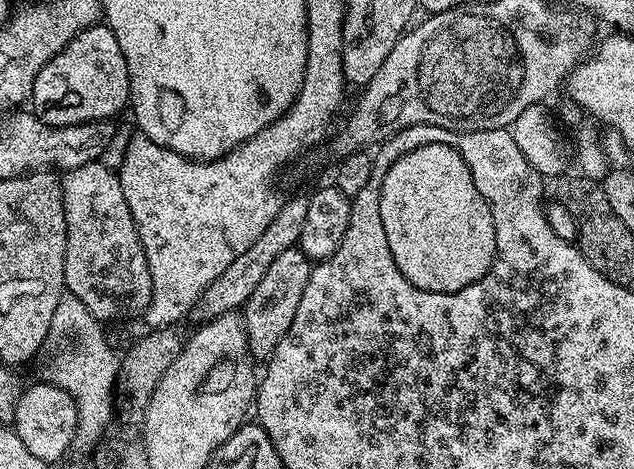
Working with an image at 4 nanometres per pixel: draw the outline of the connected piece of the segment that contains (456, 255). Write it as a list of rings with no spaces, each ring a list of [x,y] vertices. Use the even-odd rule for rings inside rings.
[[[444,143],[421,145],[412,151],[408,151],[404,156],[398,157],[396,163],[392,163],[392,167],[384,175],[384,183],[380,191],[380,220],[384,223],[384,235],[388,239],[388,251],[392,251],[392,259],[396,259],[396,267],[400,267],[400,271],[404,275],[404,279],[408,279],[408,283],[412,283],[424,291],[432,291],[433,293],[455,293],[460,291],[481,279],[494,262],[496,227],[492,219],[490,204],[484,199],[484,195],[480,195],[480,191],[476,191],[472,171],[468,171],[468,163],[464,163],[460,151],[456,151]]]

